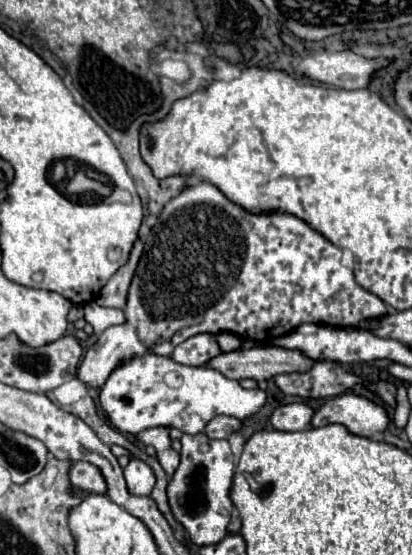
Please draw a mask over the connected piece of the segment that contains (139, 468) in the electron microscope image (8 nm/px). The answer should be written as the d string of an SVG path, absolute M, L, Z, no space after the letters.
M133 458L125 468L125 480L129 486L129 492L135 496L149 496L155 486L155 474L151 466L147 466L143 460Z

